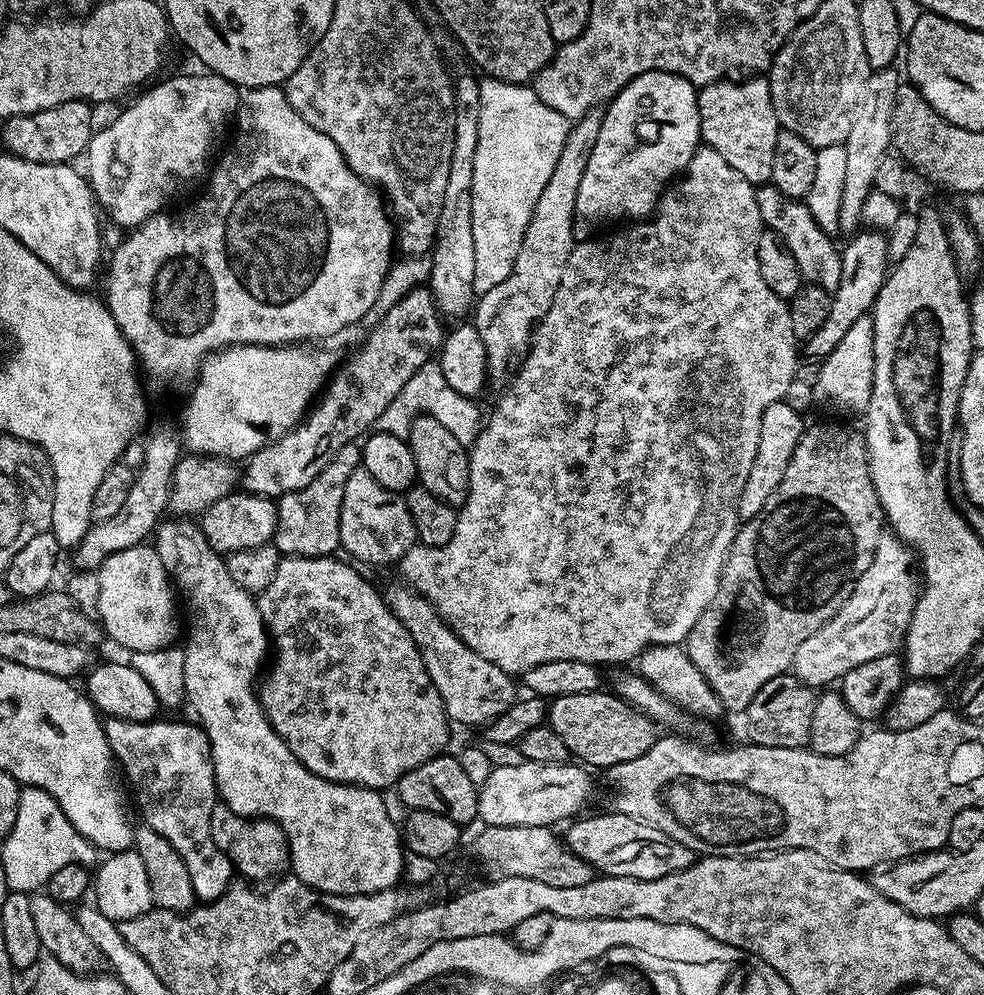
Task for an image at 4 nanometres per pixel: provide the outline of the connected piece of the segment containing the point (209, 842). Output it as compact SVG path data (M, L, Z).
M109 716L107 719L103 721L104 725L104 733L106 734L106 742L110 742L110 750L112 751L113 757L118 761L119 767L122 769L123 775L126 777L128 775L127 783L130 785L132 783L132 788L134 791L136 791L136 800L138 803L140 803L140 812L142 815L144 815L143 823L147 825L147 827L152 828L155 830L158 834L162 834L162 838L166 838L166 842L170 842L170 846L174 846L174 850L178 850L178 854L182 858L182 862L186 862L186 871L190 873L190 883L194 886L194 894L196 895L197 901L200 902L207 902L209 900L217 900L220 895L222 895L223 892L227 890L229 886L231 886L234 882L234 869L232 867L232 863L230 862L230 858L226 854L222 854L222 850L218 850L218 846L214 842L214 838L210 834L210 814L212 813L212 807L216 805L218 802L218 793L216 790L216 779L214 778L214 766L212 765L212 751L210 750L210 746L208 745L208 735L204 732L204 729L200 727L199 723L191 722L192 724L183 724L180 720L161 720L161 718L155 718L153 720L148 720L144 723L136 723L134 721L126 721L122 718L118 717L112 717Z

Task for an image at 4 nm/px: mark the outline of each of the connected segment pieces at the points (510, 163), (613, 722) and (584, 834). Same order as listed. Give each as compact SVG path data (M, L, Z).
M491 78L480 80L480 109L478 110L478 146L474 150L474 178L472 179L472 221L474 222L474 290L482 294L494 290L514 270L514 258L518 258L518 246L526 226L530 226L530 214L534 202L538 202L558 154L566 144L569 120L558 110L546 106L538 98L535 87L511 84Z
M608 690L555 697L548 704L546 723L562 742L566 742L569 753L577 761L593 769L607 770L616 764L630 762L630 758L646 754L658 738L658 728L651 717Z
M615 810L604 812L601 816L588 815L573 819L567 825L568 833L563 833L562 839L569 850L578 854L578 858L586 861L597 873L653 880L686 870L686 866L698 859L690 846L682 846L682 842L670 838L670 834L662 834L662 830L650 826L644 820L635 820L633 816Z

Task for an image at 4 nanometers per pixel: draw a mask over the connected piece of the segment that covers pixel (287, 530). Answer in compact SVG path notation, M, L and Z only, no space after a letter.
M353 442L342 446L330 462L326 462L326 470L310 482L310 486L302 486L302 490L294 490L290 494L276 500L276 533L271 543L286 556L331 556L340 548L340 515L342 514L342 494L346 490L346 478L355 468L361 467L362 448Z

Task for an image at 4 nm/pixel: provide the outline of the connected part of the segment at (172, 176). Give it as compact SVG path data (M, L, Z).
M215 74L203 75L172 76L161 84L153 83L144 90L149 92L141 91L141 96L129 108L122 109L101 132L100 129L93 131L86 153L86 179L103 215L108 215L123 230L134 229L157 212L165 211L175 196L182 195L196 183L199 185L209 175L210 161L217 151L216 143L224 131L224 135L229 131L236 109L240 107L242 92L226 78Z

